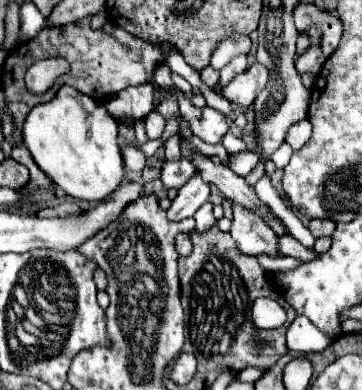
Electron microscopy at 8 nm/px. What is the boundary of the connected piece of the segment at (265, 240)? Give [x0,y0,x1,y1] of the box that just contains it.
[229,202,278,256]

